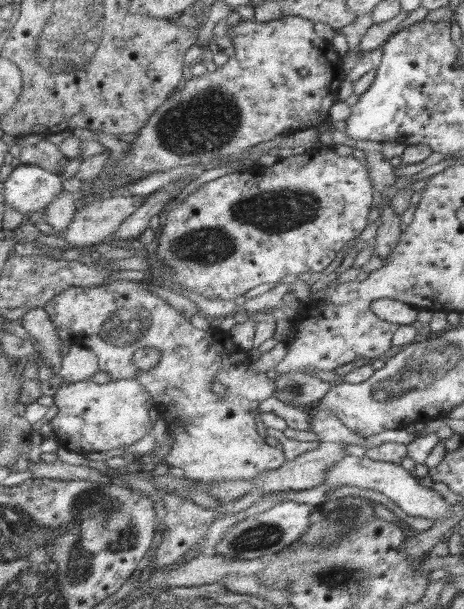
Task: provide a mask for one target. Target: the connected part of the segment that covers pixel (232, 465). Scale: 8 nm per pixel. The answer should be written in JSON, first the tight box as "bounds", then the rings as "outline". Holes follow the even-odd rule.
{"bounds":[44,280,286,493],"outline":[[[116,280],[107,284],[101,284],[91,287],[70,287],[69,289],[63,290],[59,295],[49,300],[44,308],[52,318],[52,322],[55,326],[67,329],[69,333],[72,333],[72,341],[75,344],[83,345],[88,349],[92,349],[98,357],[100,369],[105,371],[113,380],[120,379],[135,379],[139,381],[140,385],[145,387],[145,390],[152,395],[154,400],[155,408],[159,413],[159,427],[166,430],[172,438],[172,447],[169,454],[165,458],[168,466],[179,467],[184,470],[185,478],[197,482],[200,486],[204,487],[205,493],[210,493],[210,489],[221,480],[248,480],[257,477],[260,473],[279,469],[286,461],[285,455],[283,454],[283,448],[280,446],[271,446],[265,442],[262,427],[255,424],[255,411],[259,409],[261,401],[273,397],[279,388],[267,373],[256,372],[252,368],[252,360],[248,351],[244,351],[238,346],[230,334],[223,325],[214,323],[207,330],[198,329],[195,325],[191,325],[189,317],[185,317],[178,309],[175,309],[173,305],[169,305],[167,301],[163,301],[161,297],[157,297],[151,289],[152,280],[147,281],[135,281],[135,280]],[[144,347],[154,347],[161,352],[161,361],[153,369],[139,369],[133,362],[134,353],[137,349]],[[219,383],[223,386],[227,386],[227,393],[224,396],[220,396],[215,393],[213,385]]]}

